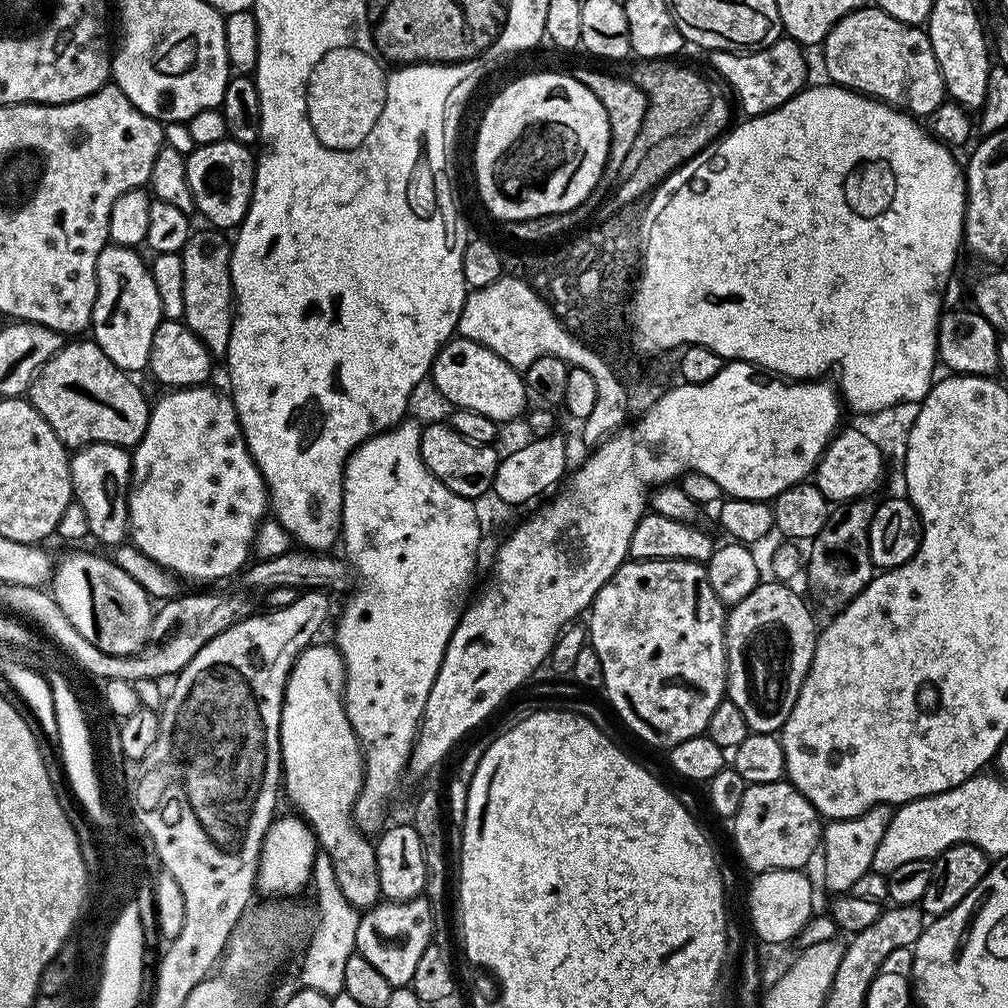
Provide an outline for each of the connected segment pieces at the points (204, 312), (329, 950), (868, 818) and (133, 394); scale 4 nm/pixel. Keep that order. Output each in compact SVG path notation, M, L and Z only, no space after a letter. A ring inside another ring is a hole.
M211 226L193 231L189 236L182 258L183 323L206 345L213 357L224 358L232 333L234 293L232 291L232 244L223 231Z
M323 850L317 851L312 867L311 883L316 884L316 925L312 928L312 937L304 948L304 957L300 960L299 987L318 990L330 998L344 991L346 982L346 962L356 952L356 935L361 913L338 890L334 879L334 866Z
M879 804L870 810L863 812L861 816L856 816L850 820L833 820L829 821L822 830L821 849L822 855L822 872L824 874L824 884L832 891L832 894L844 894L851 891L854 884L858 883L872 869L874 853L878 848L878 844L885 834L886 826L893 817L895 807L891 804Z
M76 338L65 343L41 366L26 396L32 401L38 414L50 422L54 434L69 450L83 448L85 444L116 444L131 449L140 441L148 424L150 400L135 384L133 377L123 372L91 338Z

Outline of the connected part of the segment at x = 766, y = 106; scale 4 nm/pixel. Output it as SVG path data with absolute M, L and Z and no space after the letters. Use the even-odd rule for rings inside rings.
M782 38L774 46L760 48L756 52L713 51L711 56L712 64L716 67L717 74L732 87L732 92L736 95L736 100L740 103L741 110L745 112L743 115L751 118L774 111L778 106L782 106L790 98L794 98L799 92L804 91L809 83L808 60L804 57L804 52L805 49L796 40Z

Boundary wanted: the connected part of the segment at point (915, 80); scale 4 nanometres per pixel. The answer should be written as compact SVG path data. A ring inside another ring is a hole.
M865 6L858 9L857 12L846 14L846 18L842 18L838 21L830 30L830 34L826 34L822 51L824 51L824 68L828 71L827 79L831 81L831 83L841 88L850 88L854 92L859 92L862 96L870 96L874 100L882 100L885 104L891 104L893 108L898 108L901 112L908 113L909 116L915 116L917 118L931 117L932 112L938 110L938 106L944 103L946 99L942 74L938 70L938 58L934 58L934 50L930 46L930 38L928 37L927 31L925 31L923 27L902 22L898 18L886 14L881 8Z

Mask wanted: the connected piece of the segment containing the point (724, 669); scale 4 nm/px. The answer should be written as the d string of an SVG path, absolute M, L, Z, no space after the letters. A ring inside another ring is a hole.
M629 559L616 571L608 581L598 590L592 600L592 606L587 613L588 636L590 646L602 661L602 674L604 675L603 691L608 692L608 700L616 707L618 715L624 719L624 724L640 740L653 744L656 748L667 750L673 748L678 742L686 742L686 738L694 738L707 733L710 714L714 714L718 702L725 699L728 682L728 659L726 658L726 642L724 641L724 622L726 619L726 605L714 594L710 586L708 569L703 563L695 560L633 560Z

